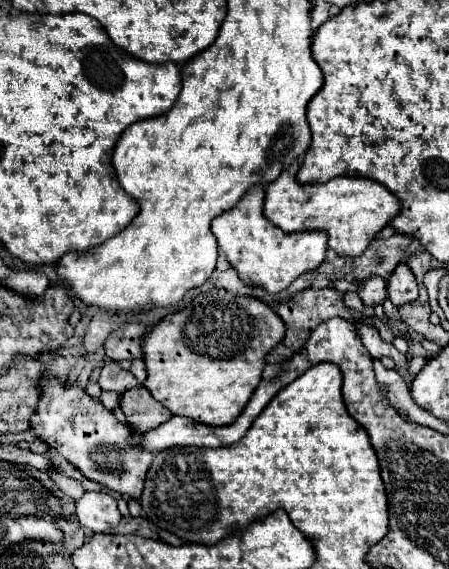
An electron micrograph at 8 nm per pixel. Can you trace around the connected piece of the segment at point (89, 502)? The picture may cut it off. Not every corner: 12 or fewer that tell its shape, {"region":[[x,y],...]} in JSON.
{"region":[[87,491],[77,517],[93,533],[121,523],[117,501],[105,491]]}

